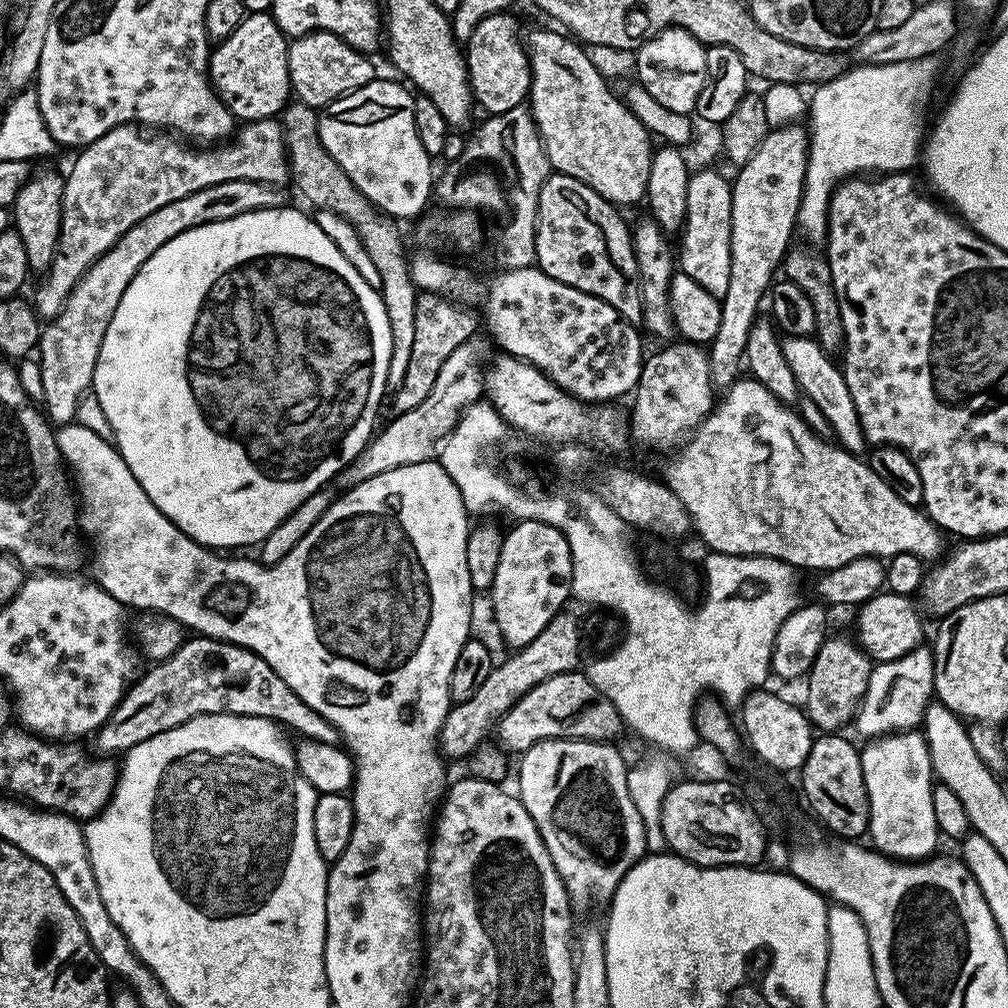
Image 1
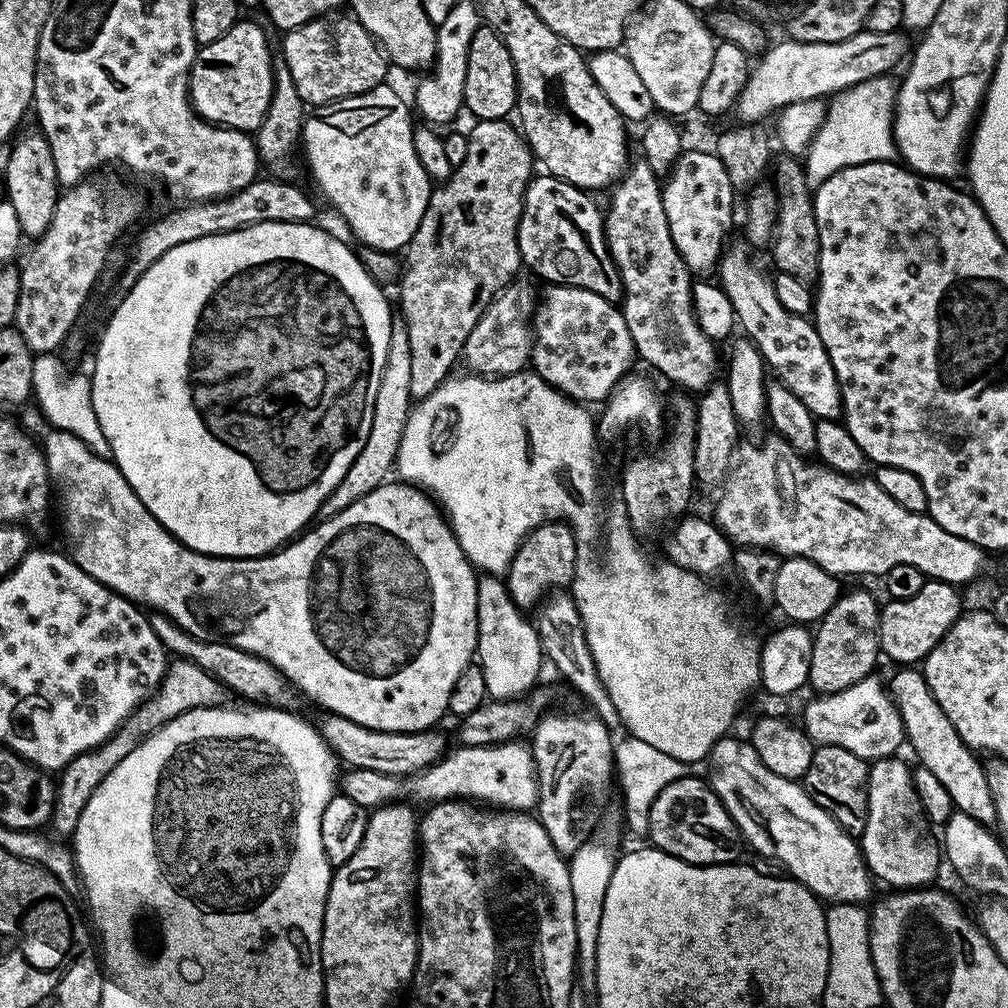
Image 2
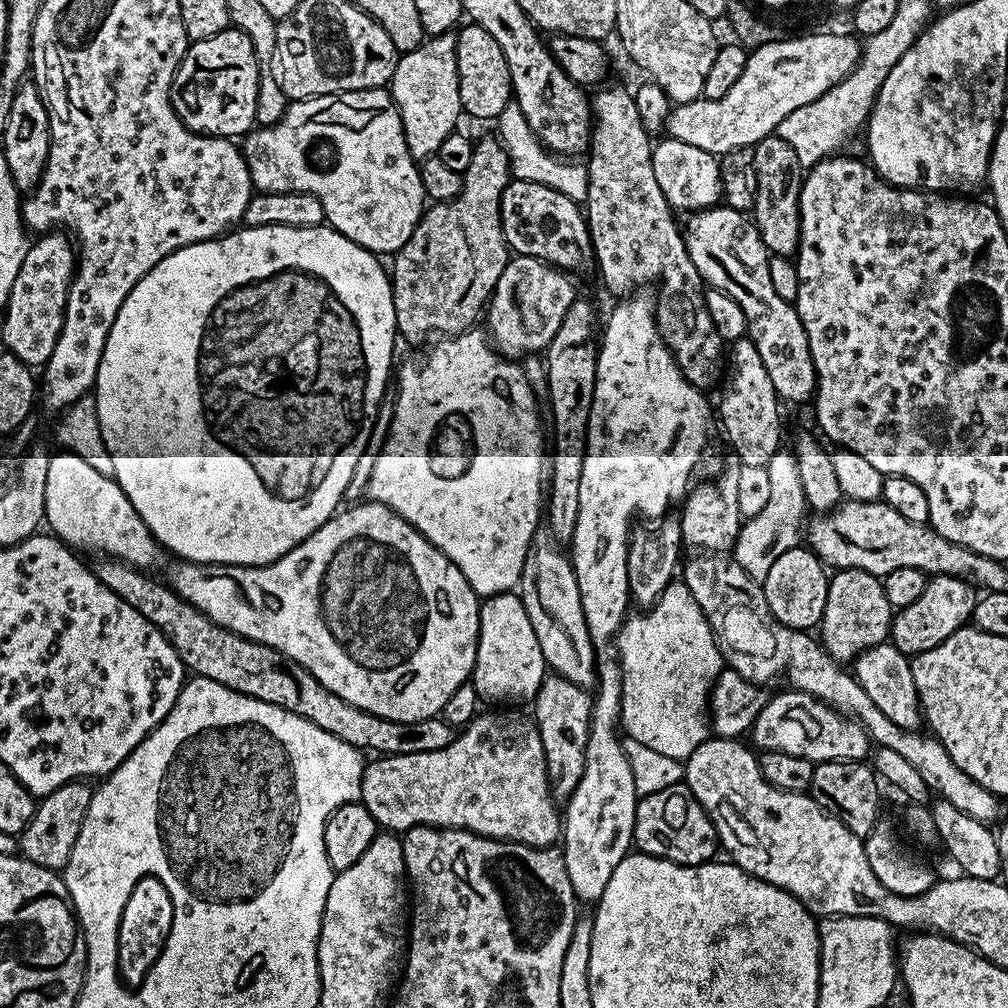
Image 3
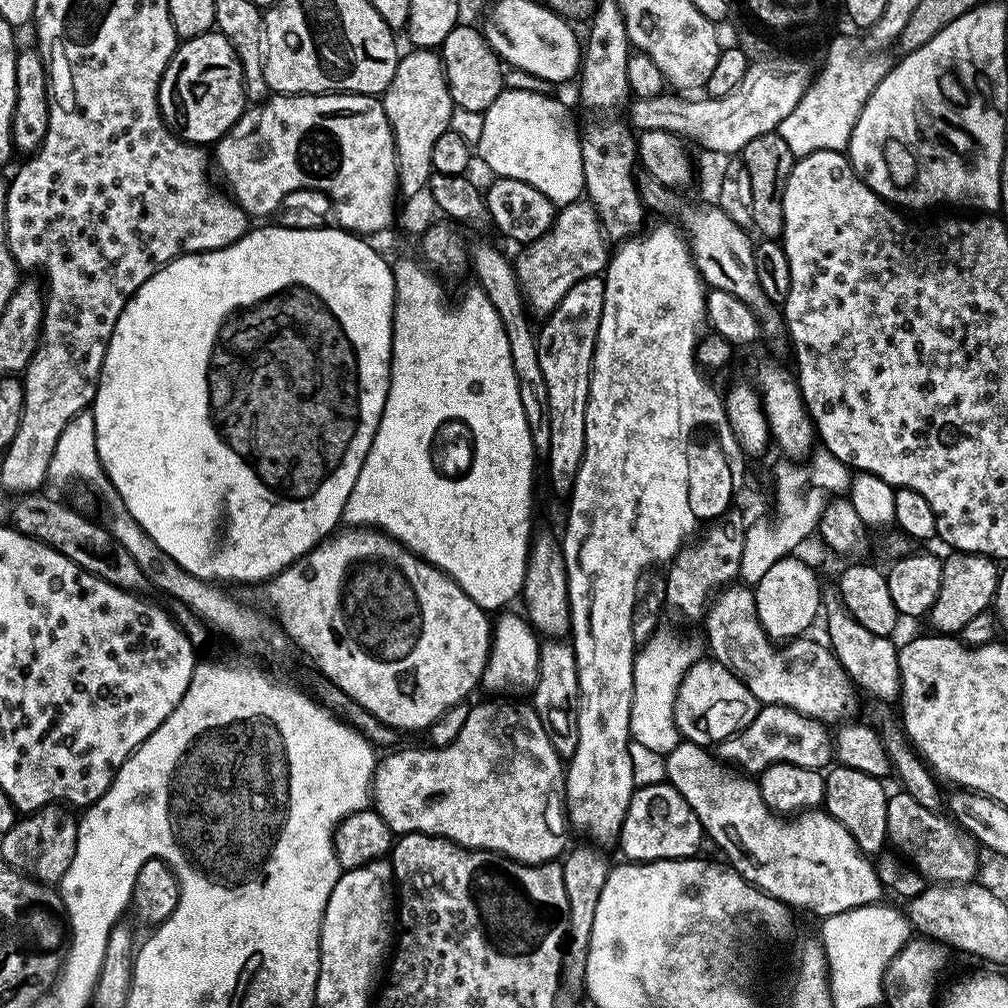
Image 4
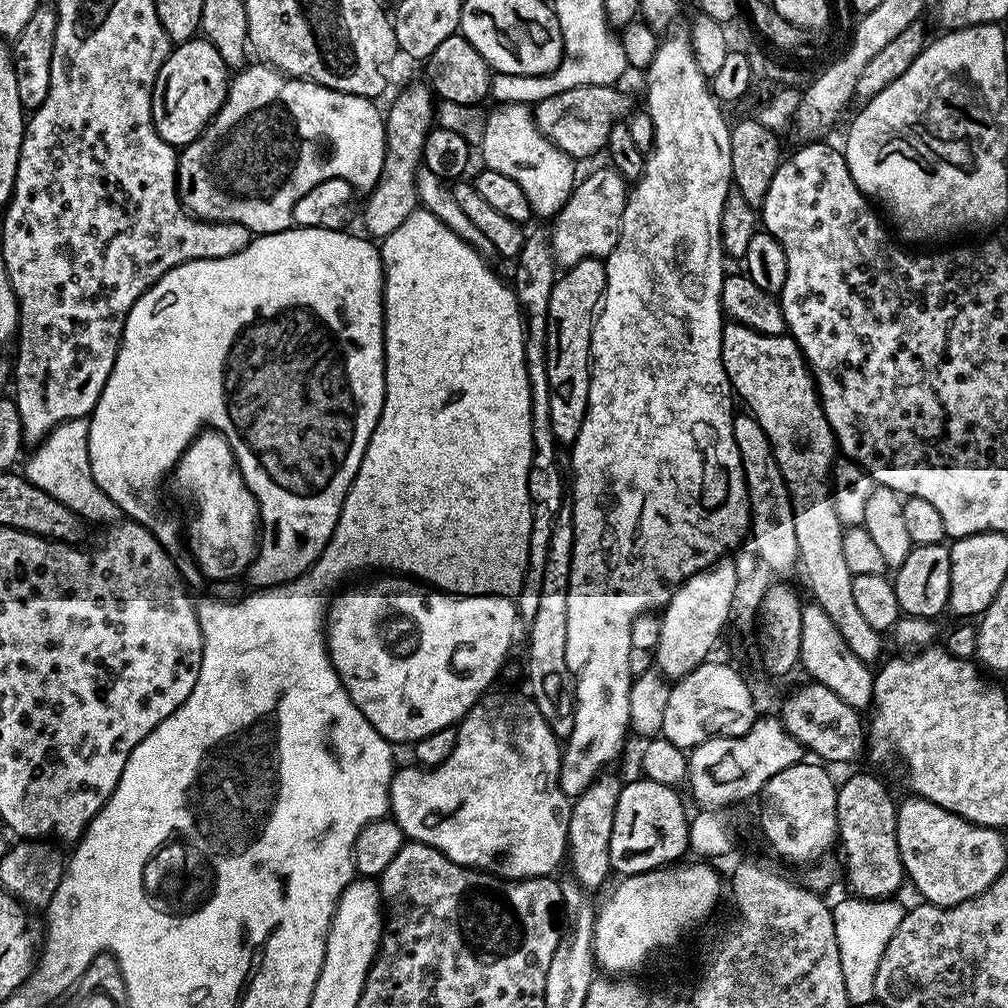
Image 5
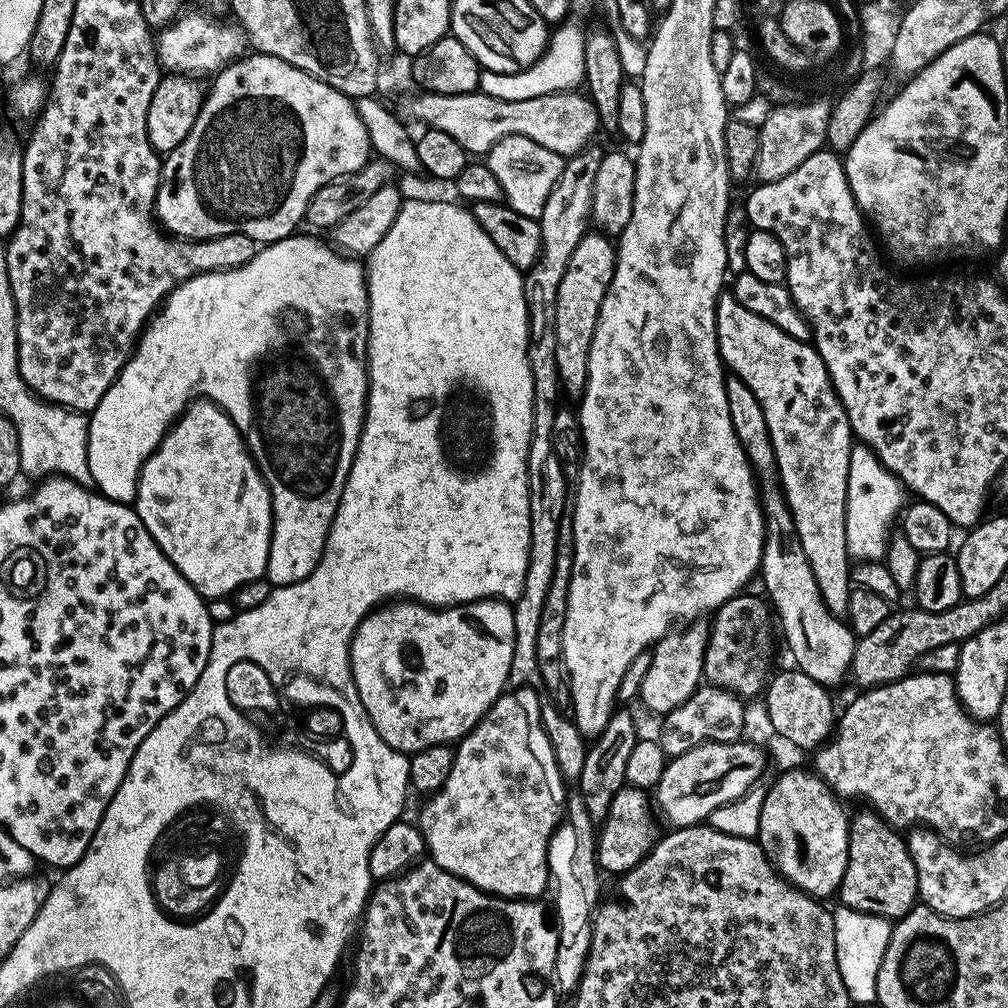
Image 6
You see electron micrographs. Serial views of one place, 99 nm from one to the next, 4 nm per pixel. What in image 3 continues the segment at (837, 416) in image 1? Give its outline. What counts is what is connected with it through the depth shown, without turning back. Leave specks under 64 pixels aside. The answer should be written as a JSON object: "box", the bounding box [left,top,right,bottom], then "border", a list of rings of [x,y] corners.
{"box":[682,204,816,404],"border":[[[725,204],[691,213],[685,220],[687,222],[684,222],[682,231],[691,261],[703,277],[705,285],[729,294],[730,298],[742,307],[748,328],[747,337],[755,344],[779,399],[785,403],[788,401],[798,404],[806,400],[811,401],[816,390],[816,371],[813,358],[810,357],[809,339],[801,319],[798,318],[795,305],[775,293],[774,282],[770,277],[770,253],[758,234],[755,221]]]}

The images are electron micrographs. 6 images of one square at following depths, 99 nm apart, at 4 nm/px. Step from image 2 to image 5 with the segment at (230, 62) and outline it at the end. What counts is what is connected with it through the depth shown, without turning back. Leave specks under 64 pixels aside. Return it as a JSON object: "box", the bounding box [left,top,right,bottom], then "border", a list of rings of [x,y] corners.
{"box":[152,38,230,146],"border":[[[193,38],[177,43],[164,59],[164,64],[156,75],[156,85],[152,87],[152,117],[160,137],[173,146],[183,146],[194,142],[194,138],[202,134],[202,130],[213,120],[224,104],[228,96],[229,83],[230,70],[222,62],[222,57],[218,54],[218,50],[214,50],[212,43],[203,38]]]}

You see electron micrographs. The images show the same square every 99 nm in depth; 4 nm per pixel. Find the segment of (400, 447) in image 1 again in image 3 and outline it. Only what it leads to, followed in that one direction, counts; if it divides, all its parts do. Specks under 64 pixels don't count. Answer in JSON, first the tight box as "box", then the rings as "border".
{"box":[486,255,578,358],"border":[[[513,255],[509,259],[486,305],[486,332],[492,347],[501,356],[524,358],[547,349],[554,334],[558,334],[558,326],[562,326],[562,318],[566,318],[566,310],[570,310],[578,298],[578,292],[568,276],[571,275],[567,271],[538,258]]]}

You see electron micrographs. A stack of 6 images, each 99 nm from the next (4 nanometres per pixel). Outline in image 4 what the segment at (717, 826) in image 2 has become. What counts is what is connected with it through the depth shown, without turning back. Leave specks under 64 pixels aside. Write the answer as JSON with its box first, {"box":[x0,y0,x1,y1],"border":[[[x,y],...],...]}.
{"box":[618,782,704,862],"border":[[[665,782],[637,788],[633,792],[622,822],[618,848],[624,851],[623,859],[628,862],[687,860],[699,853],[696,851],[700,848],[700,840],[704,839],[704,827],[698,822],[694,810],[690,810],[686,798]]]}

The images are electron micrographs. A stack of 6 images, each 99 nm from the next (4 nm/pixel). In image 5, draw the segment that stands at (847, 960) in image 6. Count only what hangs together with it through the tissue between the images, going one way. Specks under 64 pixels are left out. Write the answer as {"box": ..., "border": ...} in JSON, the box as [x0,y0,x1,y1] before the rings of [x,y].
{"box":[832,898,906,1005],"border":[[[847,898],[834,904],[832,917],[834,930],[838,934],[838,954],[842,958],[842,978],[846,982],[846,994],[853,1005],[873,1003],[876,991],[874,978],[878,974],[878,962],[882,962],[882,954],[886,946],[890,946],[890,938],[894,938],[894,930],[902,922],[906,908],[899,904],[899,899],[862,900]]]}

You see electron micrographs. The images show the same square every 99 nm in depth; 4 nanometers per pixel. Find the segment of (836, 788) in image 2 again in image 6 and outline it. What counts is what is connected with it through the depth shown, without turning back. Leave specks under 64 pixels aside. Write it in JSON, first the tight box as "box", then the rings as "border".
{"box":[838,810,920,921],"border":[[[871,810],[851,817],[848,825],[848,857],[846,874],[838,889],[839,903],[862,914],[874,914],[897,921],[911,908],[917,907],[920,891],[918,874],[908,853],[905,837]]]}

